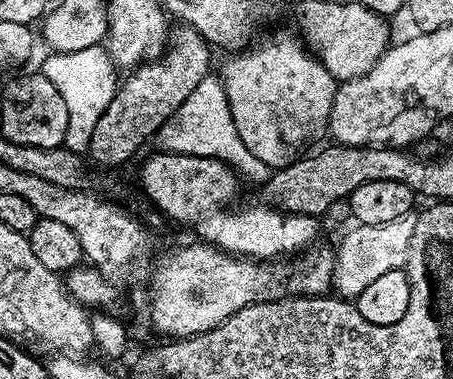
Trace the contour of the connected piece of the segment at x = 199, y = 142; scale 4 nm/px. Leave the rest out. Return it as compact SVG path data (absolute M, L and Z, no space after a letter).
M206 76L202 79L202 83L198 83L198 87L194 87L194 91L182 103L179 111L172 116L172 120L161 127L158 134L159 141L159 148L169 153L216 157L217 160L224 161L225 164L231 166L241 178L249 177L252 181L263 183L270 176L268 166L254 159L250 151L246 151L246 143L242 143L234 127L224 82L219 76Z

